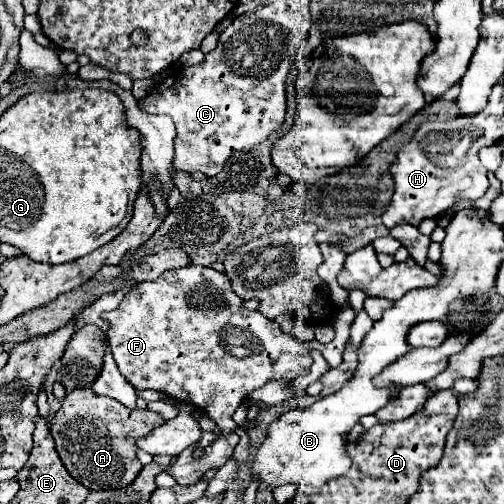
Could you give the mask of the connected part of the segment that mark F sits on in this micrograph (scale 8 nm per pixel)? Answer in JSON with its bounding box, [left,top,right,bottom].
[103,265,313,435]

